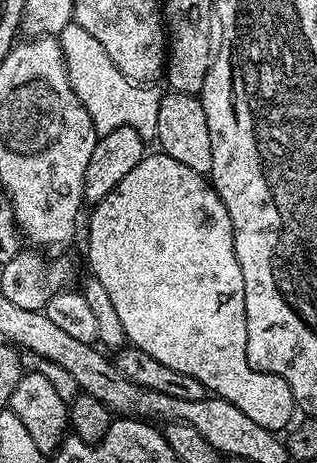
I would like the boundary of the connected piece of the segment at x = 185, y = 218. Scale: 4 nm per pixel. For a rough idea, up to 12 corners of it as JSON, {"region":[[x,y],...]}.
{"region":[[154,150],[89,212],[127,341],[256,426],[288,382],[248,362],[232,218]]}

